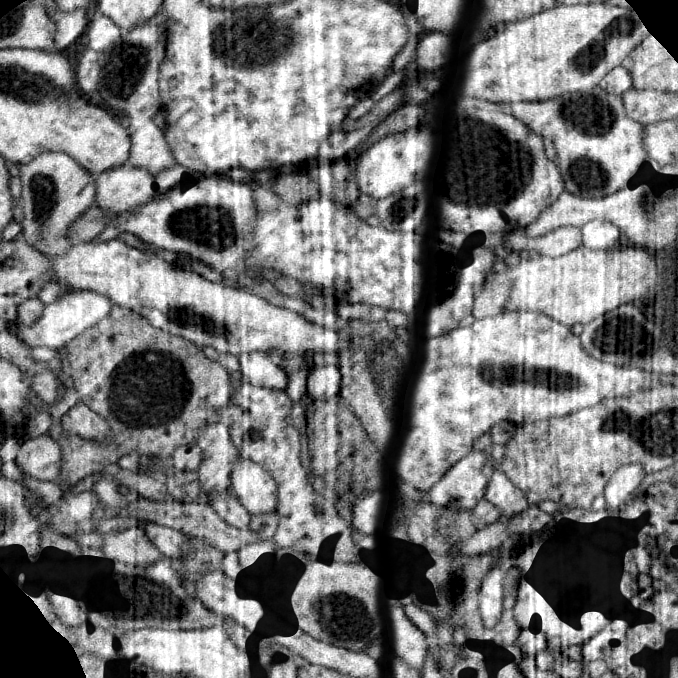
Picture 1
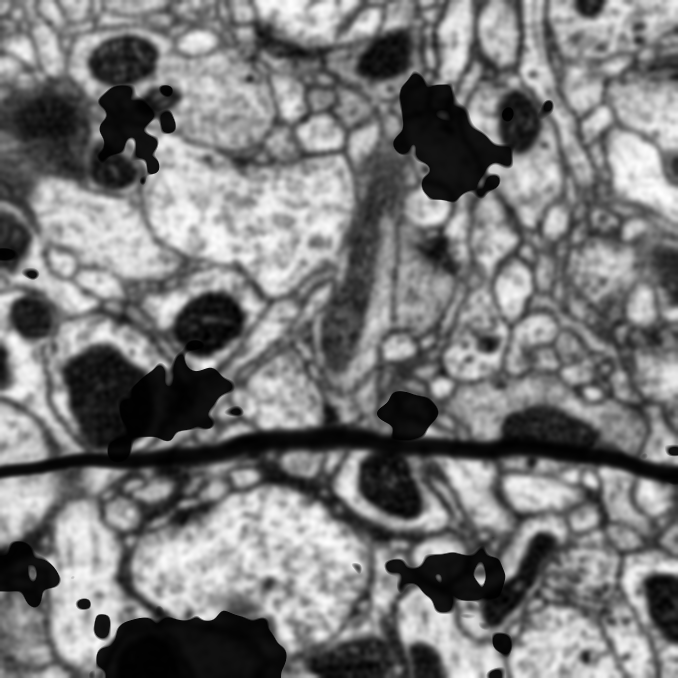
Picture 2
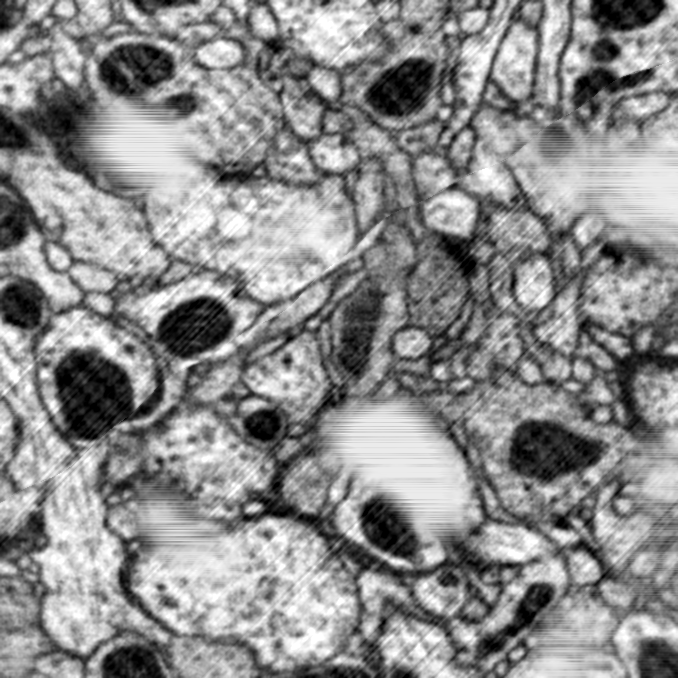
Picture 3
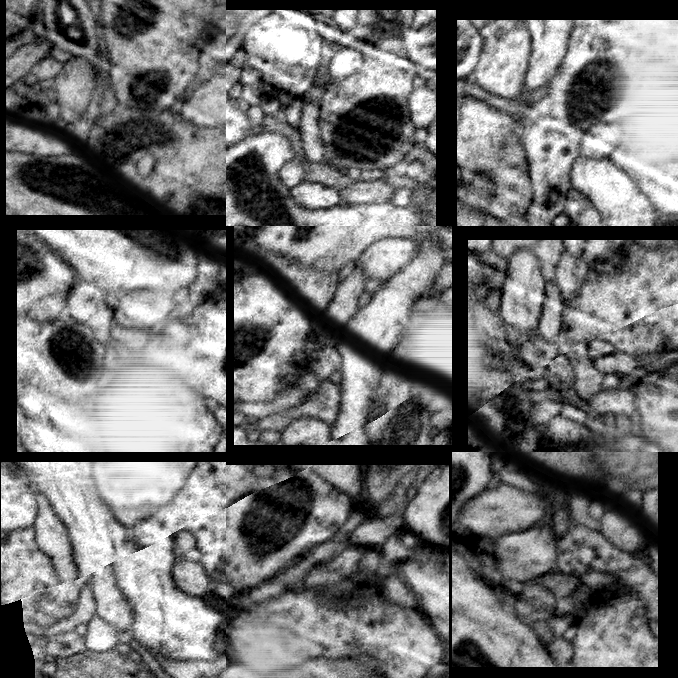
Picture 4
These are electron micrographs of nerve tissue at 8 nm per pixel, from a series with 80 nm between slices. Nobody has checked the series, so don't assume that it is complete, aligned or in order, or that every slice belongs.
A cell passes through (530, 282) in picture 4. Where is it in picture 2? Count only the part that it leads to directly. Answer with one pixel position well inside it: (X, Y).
(516, 284)

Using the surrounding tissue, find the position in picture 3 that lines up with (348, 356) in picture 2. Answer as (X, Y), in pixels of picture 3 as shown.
(365, 347)

